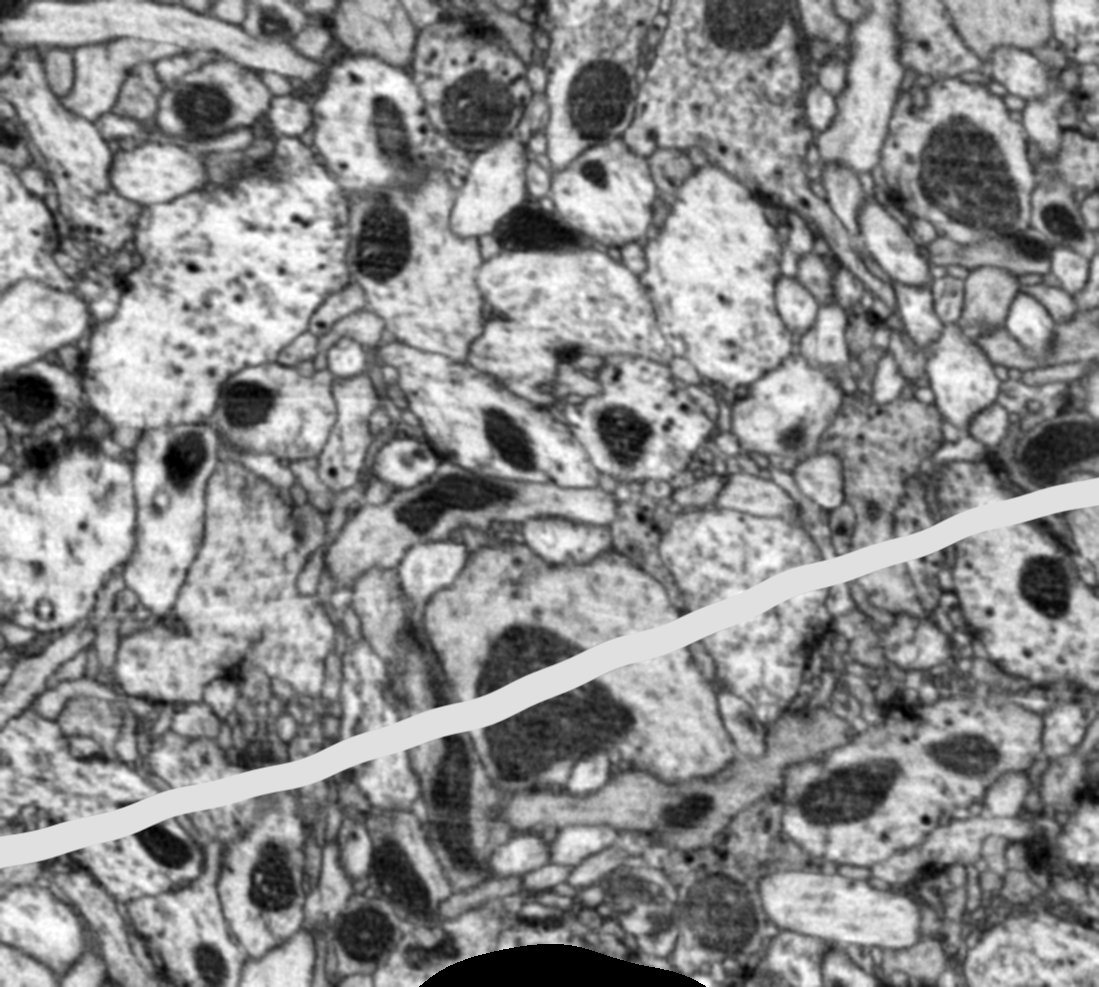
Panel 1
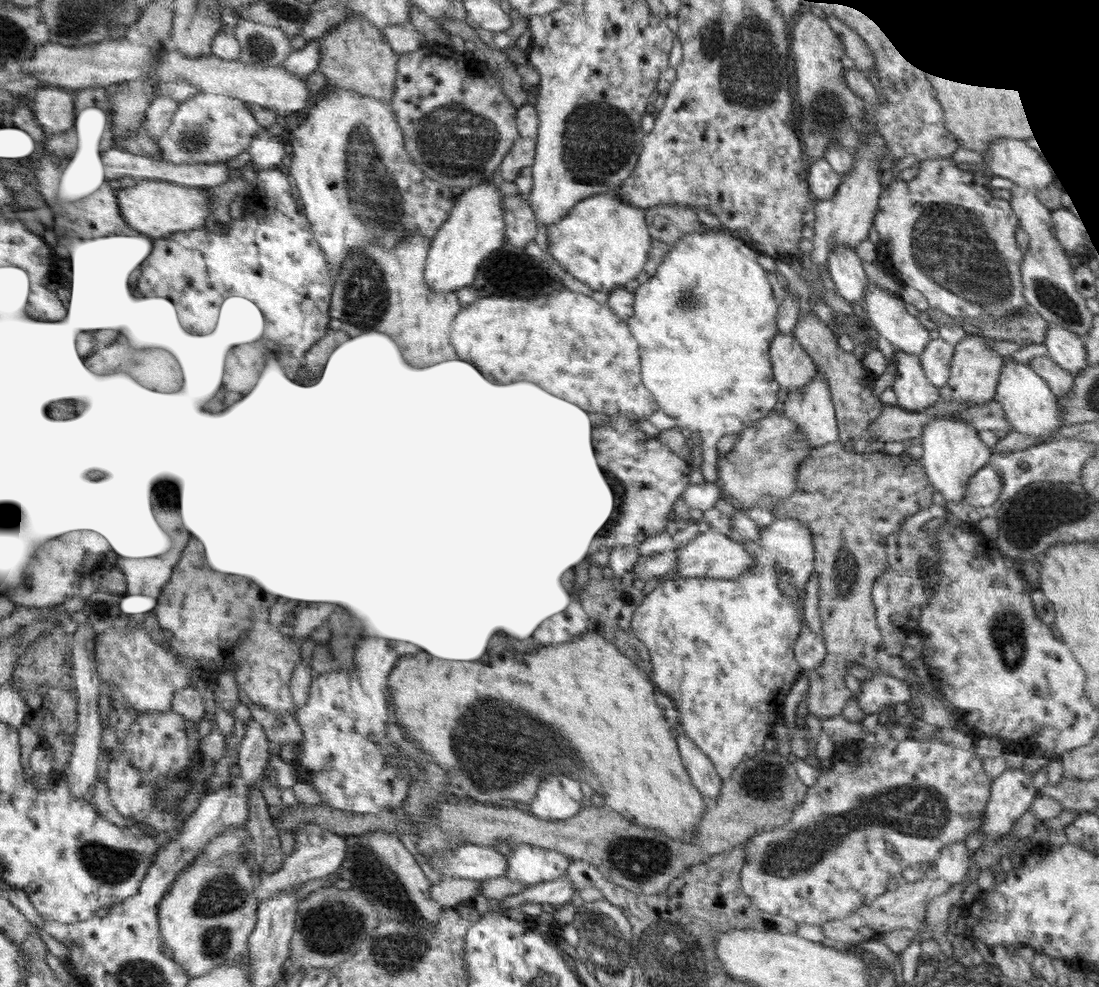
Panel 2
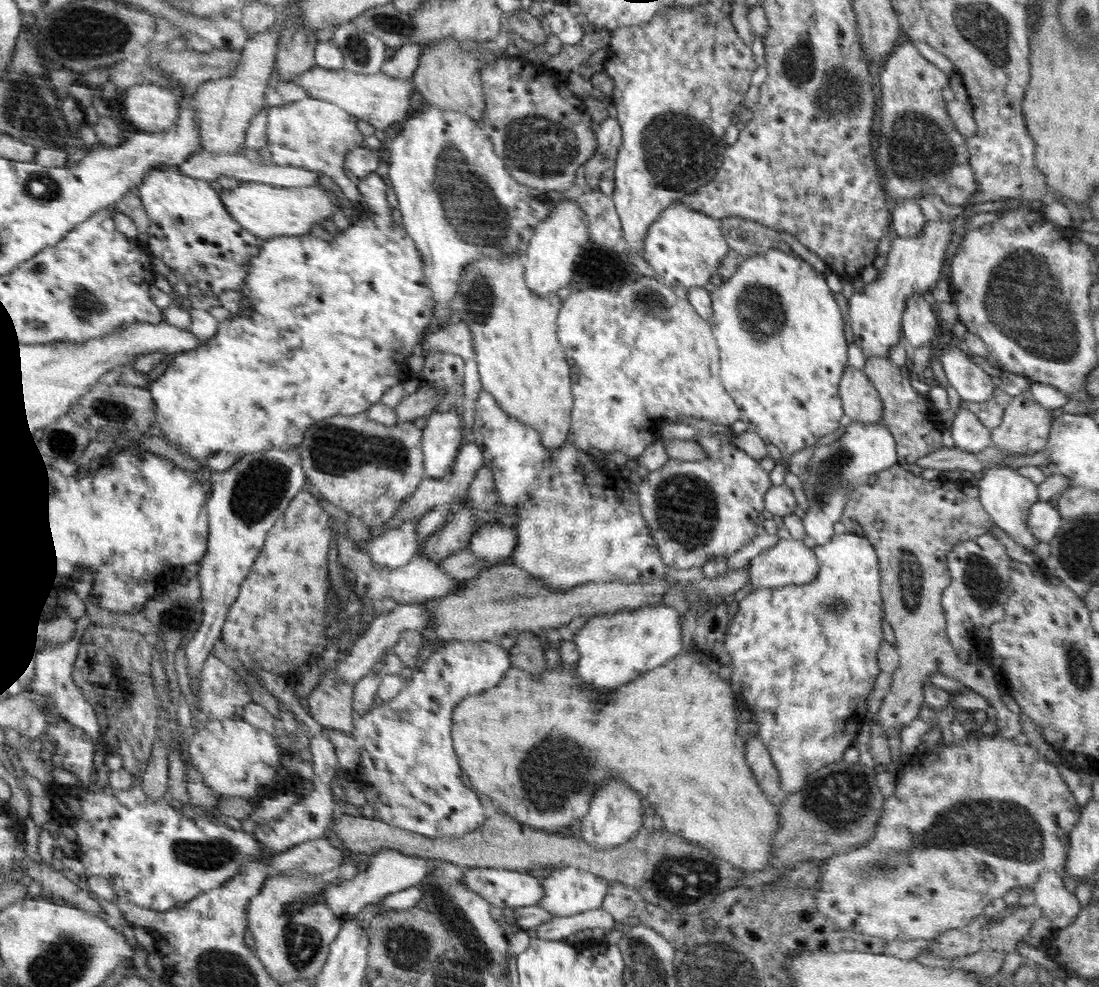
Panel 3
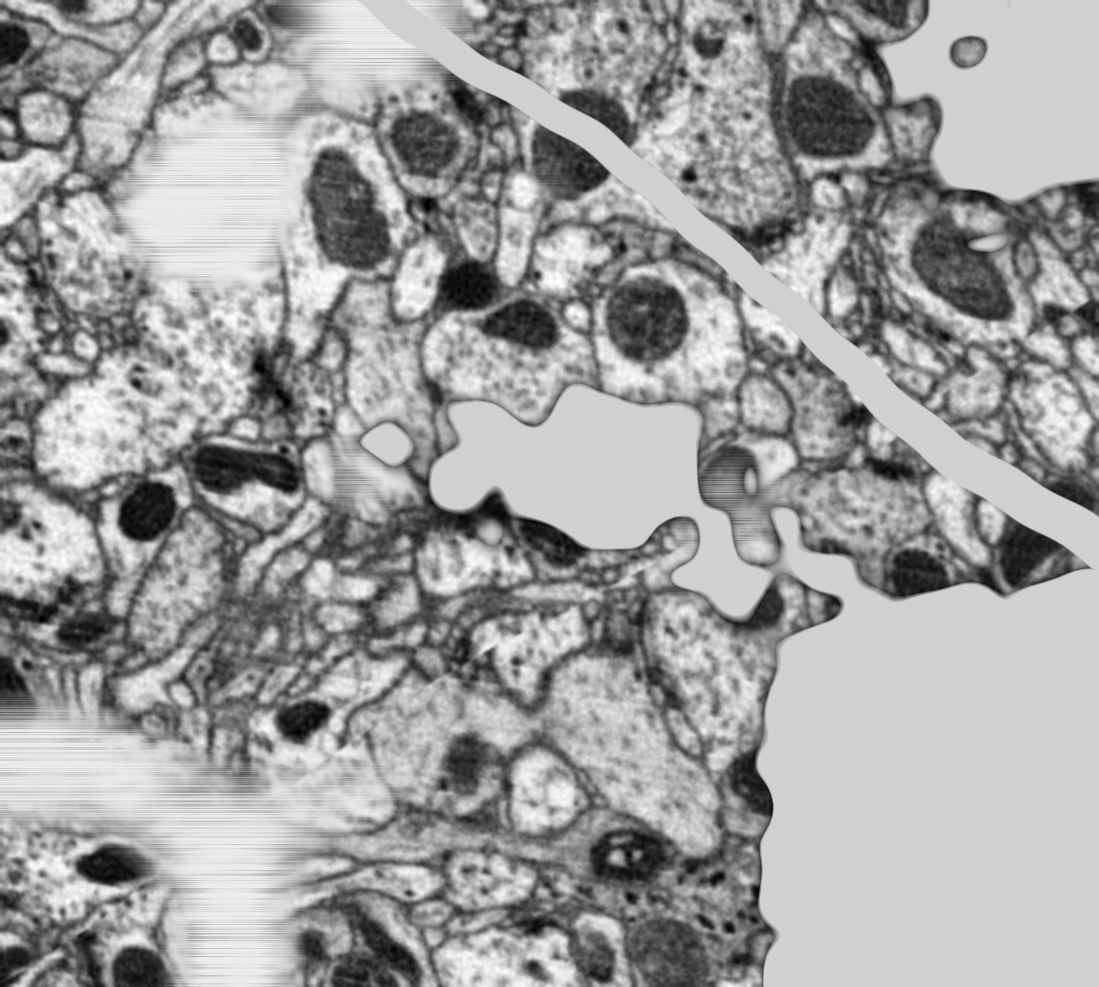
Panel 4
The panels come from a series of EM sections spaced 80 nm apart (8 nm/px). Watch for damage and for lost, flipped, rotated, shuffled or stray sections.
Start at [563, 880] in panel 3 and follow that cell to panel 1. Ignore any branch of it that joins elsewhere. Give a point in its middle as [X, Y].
[572, 845]

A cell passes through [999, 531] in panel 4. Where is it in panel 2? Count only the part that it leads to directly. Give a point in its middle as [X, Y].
[984, 489]

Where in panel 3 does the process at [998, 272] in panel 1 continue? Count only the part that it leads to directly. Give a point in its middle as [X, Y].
[1025, 429]

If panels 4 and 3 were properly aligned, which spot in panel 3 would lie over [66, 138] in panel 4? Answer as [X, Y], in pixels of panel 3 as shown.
[171, 129]

